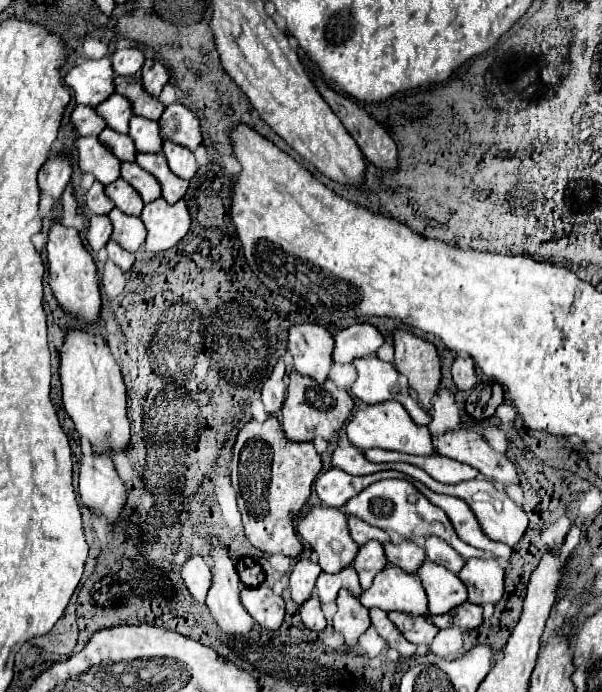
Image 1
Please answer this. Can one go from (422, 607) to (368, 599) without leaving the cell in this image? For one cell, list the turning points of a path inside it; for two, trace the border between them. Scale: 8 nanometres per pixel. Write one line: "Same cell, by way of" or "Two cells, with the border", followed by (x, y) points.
Same cell, by way of (412, 595)

